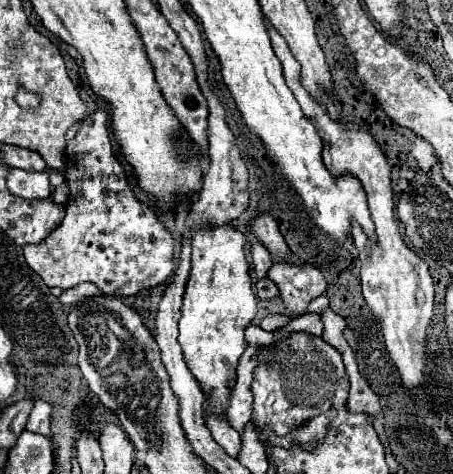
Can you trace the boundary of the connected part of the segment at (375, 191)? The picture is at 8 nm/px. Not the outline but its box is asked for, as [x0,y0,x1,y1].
[268,25,434,391]

